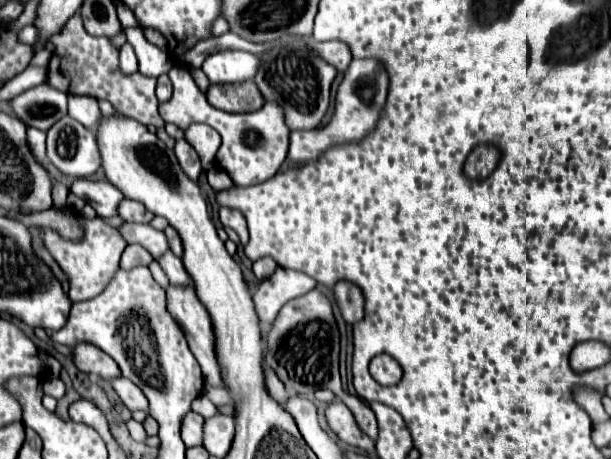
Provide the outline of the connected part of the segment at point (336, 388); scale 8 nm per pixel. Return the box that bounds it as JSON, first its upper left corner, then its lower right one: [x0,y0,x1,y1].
[265,290,377,440]

